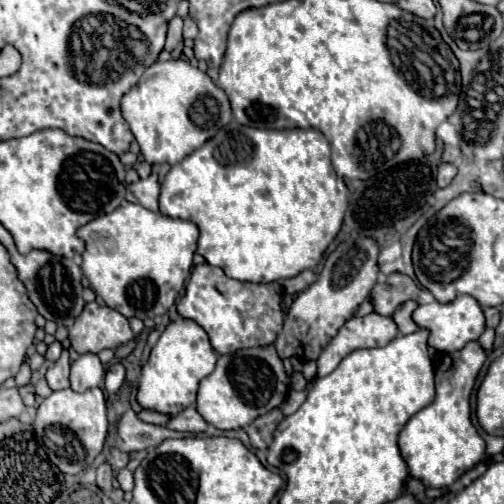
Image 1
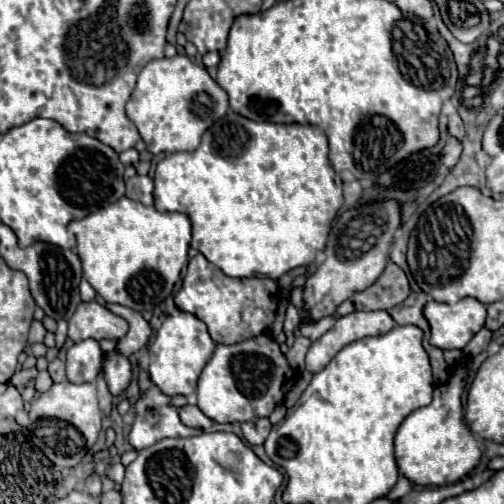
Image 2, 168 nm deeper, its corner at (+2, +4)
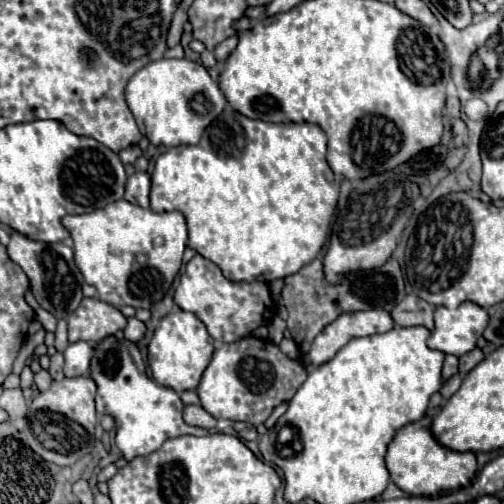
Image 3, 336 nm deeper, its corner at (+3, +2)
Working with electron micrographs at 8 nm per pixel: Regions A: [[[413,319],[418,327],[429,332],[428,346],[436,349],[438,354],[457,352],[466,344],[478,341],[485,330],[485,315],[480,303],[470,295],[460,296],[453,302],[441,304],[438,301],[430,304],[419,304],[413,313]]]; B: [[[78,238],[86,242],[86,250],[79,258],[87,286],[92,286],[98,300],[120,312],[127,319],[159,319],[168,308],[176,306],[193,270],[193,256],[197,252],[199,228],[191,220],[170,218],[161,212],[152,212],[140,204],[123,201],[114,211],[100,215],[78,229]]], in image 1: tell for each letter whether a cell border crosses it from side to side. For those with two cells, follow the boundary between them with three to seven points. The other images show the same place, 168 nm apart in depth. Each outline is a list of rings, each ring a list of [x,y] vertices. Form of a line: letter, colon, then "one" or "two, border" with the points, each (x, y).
A: one
B: one

